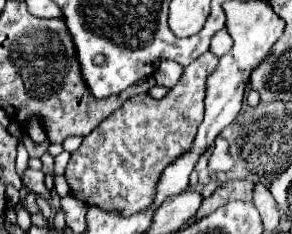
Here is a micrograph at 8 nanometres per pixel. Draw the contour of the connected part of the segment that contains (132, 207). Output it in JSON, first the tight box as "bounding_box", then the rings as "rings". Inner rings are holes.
{"bounding_box":[64,51,219,215],"rings":[[[206,51],[202,57],[198,57],[198,61],[192,61],[184,69],[182,79],[174,89],[168,91],[166,97],[154,99],[148,93],[136,95],[128,99],[120,109],[116,109],[110,117],[106,117],[90,135],[86,135],[78,151],[72,153],[64,173],[72,195],[86,205],[96,205],[106,211],[122,211],[124,215],[148,209],[148,205],[156,195],[156,181],[162,169],[170,165],[178,155],[182,155],[196,137],[196,129],[204,117],[204,91],[206,91],[204,83],[218,62],[219,58],[214,53]]]}

